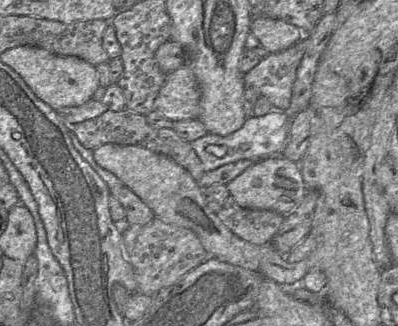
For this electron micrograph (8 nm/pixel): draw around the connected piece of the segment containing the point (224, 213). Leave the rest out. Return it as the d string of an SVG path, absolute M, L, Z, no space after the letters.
M230 195L216 215L236 236L255 245L270 243L285 219L274 211L244 209Z

